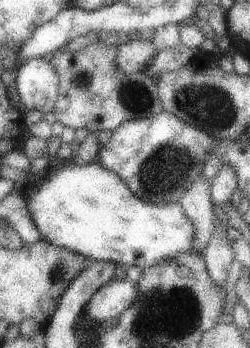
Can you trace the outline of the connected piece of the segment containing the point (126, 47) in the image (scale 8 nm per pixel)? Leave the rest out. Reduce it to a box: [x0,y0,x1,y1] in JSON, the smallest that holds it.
[118,39,156,74]

